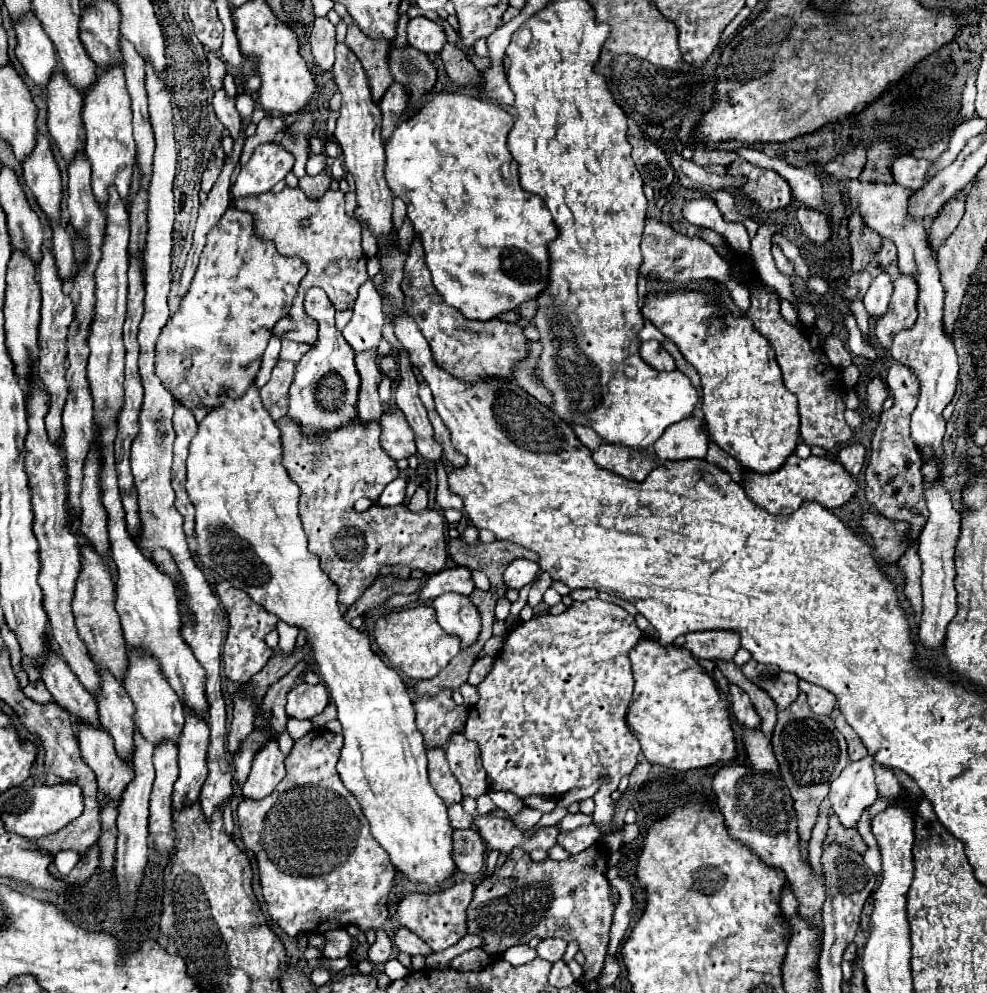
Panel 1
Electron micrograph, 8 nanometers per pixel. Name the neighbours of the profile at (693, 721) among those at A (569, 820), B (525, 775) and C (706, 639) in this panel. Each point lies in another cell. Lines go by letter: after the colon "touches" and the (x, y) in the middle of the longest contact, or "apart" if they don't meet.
A: apart
B: touches (632, 696)
C: touches (690, 653)

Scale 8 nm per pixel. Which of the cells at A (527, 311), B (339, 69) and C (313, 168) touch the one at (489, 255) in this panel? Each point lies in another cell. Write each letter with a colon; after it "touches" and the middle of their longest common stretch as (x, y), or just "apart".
A: touches (524, 302)
B: touches (384, 171)
C: apart

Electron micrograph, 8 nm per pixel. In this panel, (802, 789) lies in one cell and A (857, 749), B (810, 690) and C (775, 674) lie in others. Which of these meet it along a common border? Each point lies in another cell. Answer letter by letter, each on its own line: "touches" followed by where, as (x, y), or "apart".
A: touches (843, 737)
B: touches (810, 707)
C: touches (790, 703)

